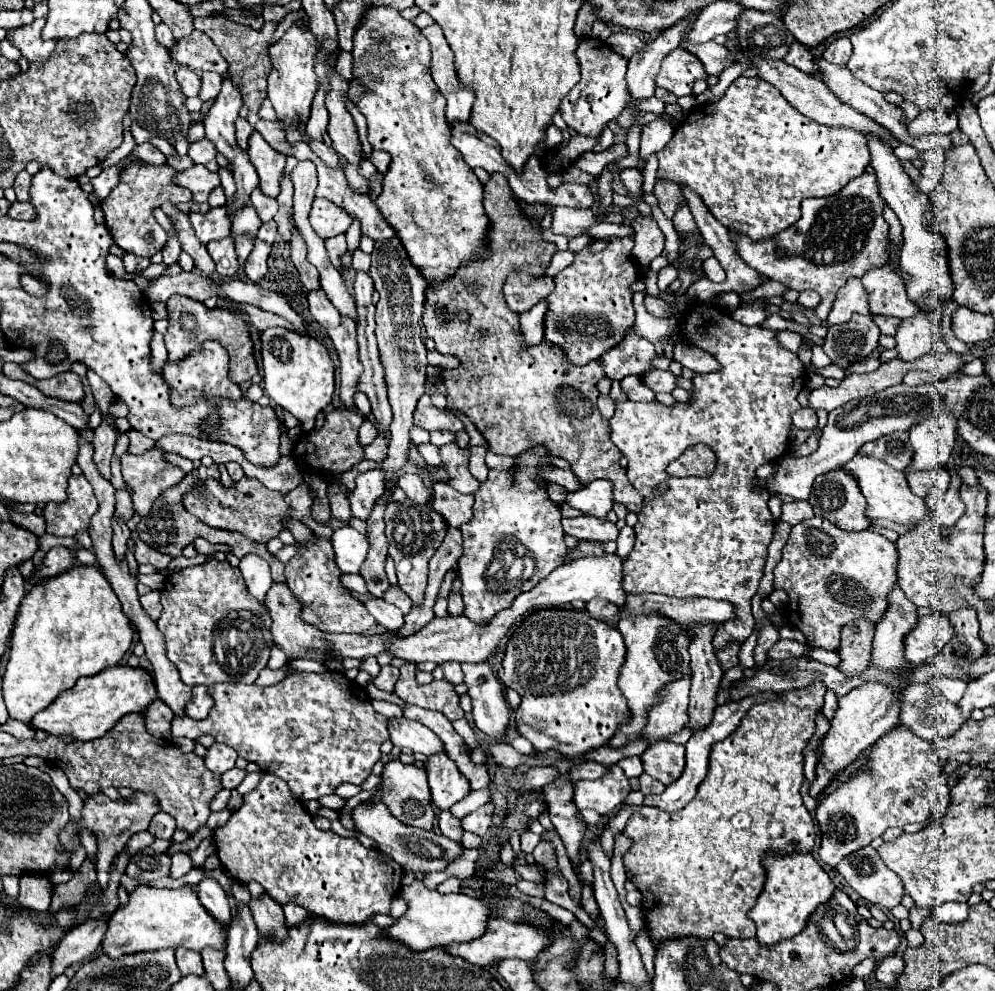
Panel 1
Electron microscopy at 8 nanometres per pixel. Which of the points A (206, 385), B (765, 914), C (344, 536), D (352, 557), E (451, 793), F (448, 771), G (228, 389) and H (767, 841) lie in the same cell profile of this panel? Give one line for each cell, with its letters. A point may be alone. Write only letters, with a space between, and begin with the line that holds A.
A G
B
C D
E F
H

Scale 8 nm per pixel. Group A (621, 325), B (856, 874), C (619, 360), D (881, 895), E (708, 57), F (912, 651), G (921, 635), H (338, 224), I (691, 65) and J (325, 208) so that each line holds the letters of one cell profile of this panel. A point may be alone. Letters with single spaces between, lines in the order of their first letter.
A
B D
C
E
F G
H J
I

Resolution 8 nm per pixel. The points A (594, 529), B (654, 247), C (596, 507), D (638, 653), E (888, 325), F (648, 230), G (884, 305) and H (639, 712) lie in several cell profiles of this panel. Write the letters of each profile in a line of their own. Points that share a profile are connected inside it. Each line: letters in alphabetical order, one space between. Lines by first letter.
A
B F
C
D H
E
G

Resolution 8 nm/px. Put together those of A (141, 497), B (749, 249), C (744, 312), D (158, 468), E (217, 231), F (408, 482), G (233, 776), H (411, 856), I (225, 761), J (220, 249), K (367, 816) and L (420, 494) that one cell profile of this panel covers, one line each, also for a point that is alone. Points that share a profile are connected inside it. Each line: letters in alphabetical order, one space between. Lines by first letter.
A D
B
C
E
F L
G
H K
I
J

